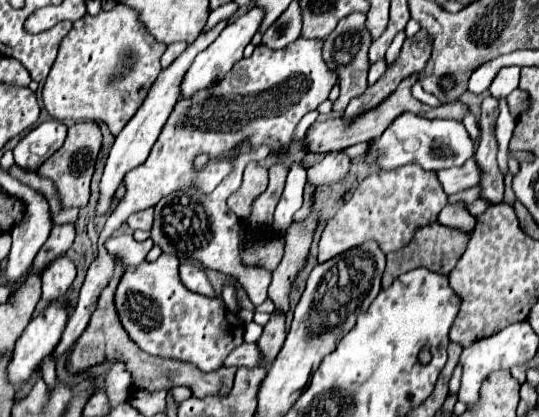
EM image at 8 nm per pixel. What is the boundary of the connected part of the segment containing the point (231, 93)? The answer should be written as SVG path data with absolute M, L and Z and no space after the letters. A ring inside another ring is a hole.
M299 37L283 49L257 45L253 55L237 61L235 67L217 85L199 91L193 99L177 101L147 161L125 175L127 193L113 209L99 235L97 255L87 271L79 303L69 315L61 341L51 353L51 359L57 361L67 349L75 345L75 341L87 329L99 295L113 277L115 259L105 249L105 241L127 221L131 213L149 209L157 205L157 201L161 201L165 195L183 187L195 187L201 195L209 195L233 171L233 153L241 143L249 143L253 147L267 145L271 149L271 155L283 161L287 149L293 143L293 133L301 117L307 111L317 109L329 97L335 81L337 75L325 65L321 57L321 41ZM201 153L209 155L209 163L203 169L195 169L195 157Z

